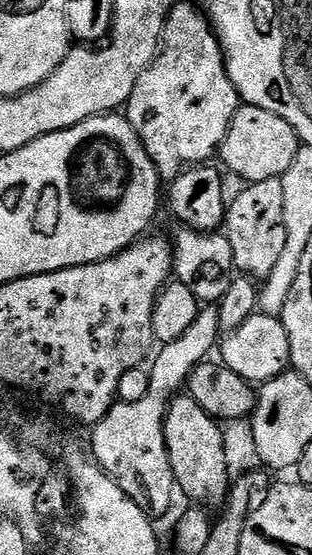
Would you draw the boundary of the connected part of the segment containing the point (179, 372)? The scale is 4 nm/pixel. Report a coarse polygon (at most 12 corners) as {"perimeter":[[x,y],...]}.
{"perimeter":[[201,307],[150,364],[150,390],[91,429],[96,463],[153,518],[178,492],[164,415],[221,336]]}

